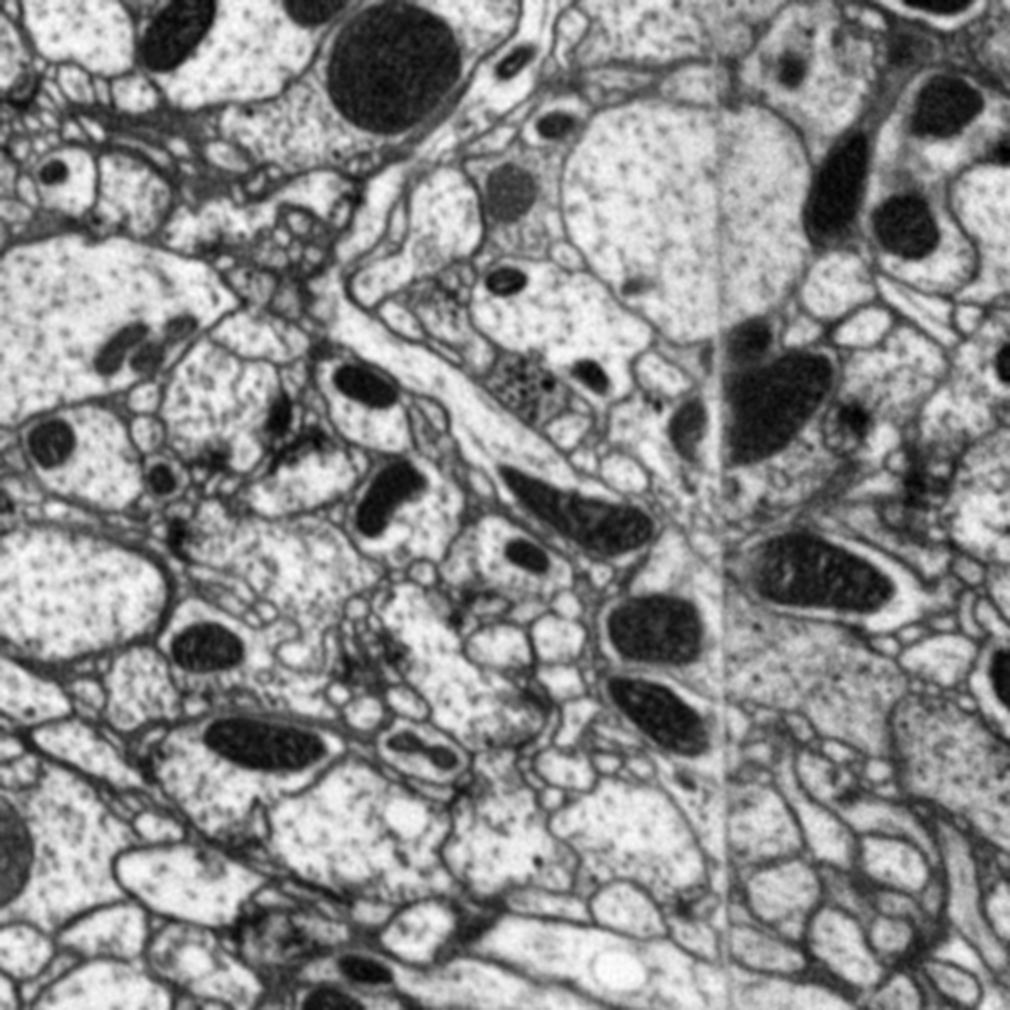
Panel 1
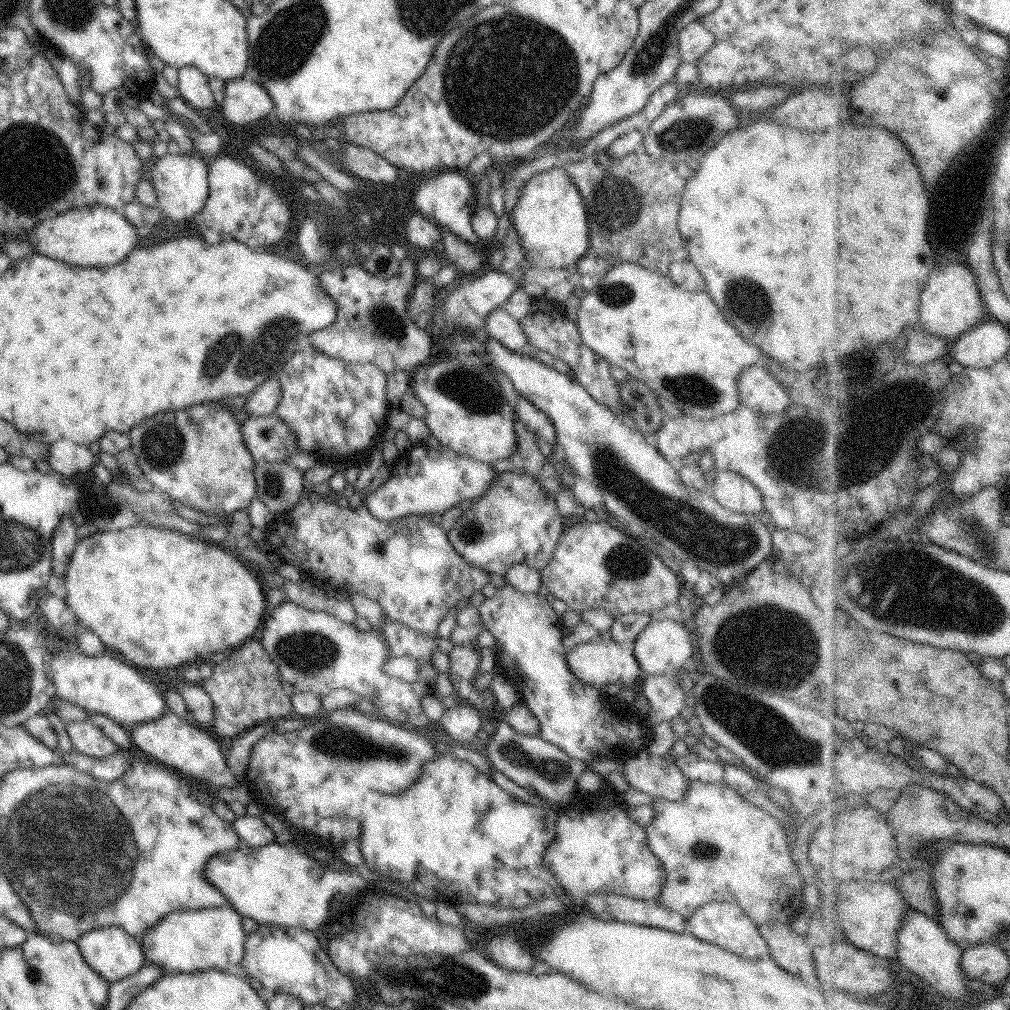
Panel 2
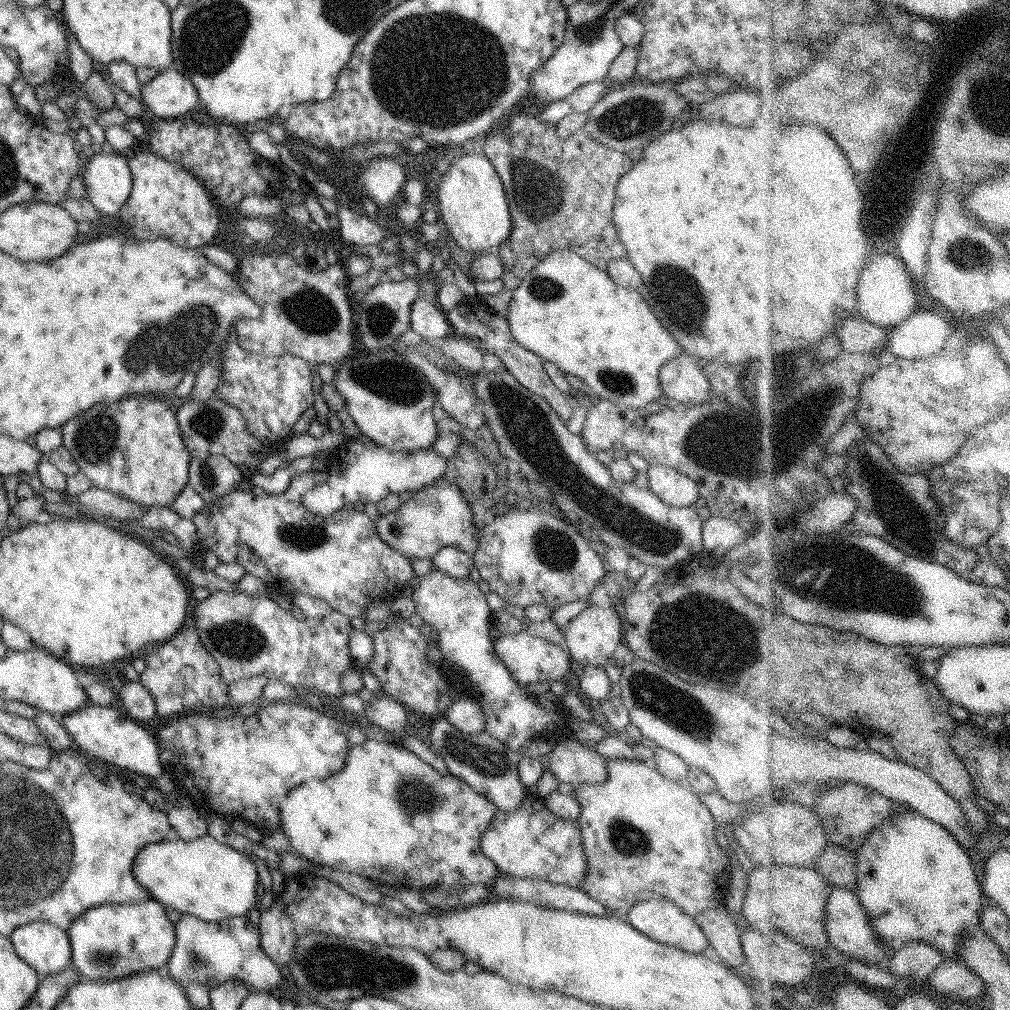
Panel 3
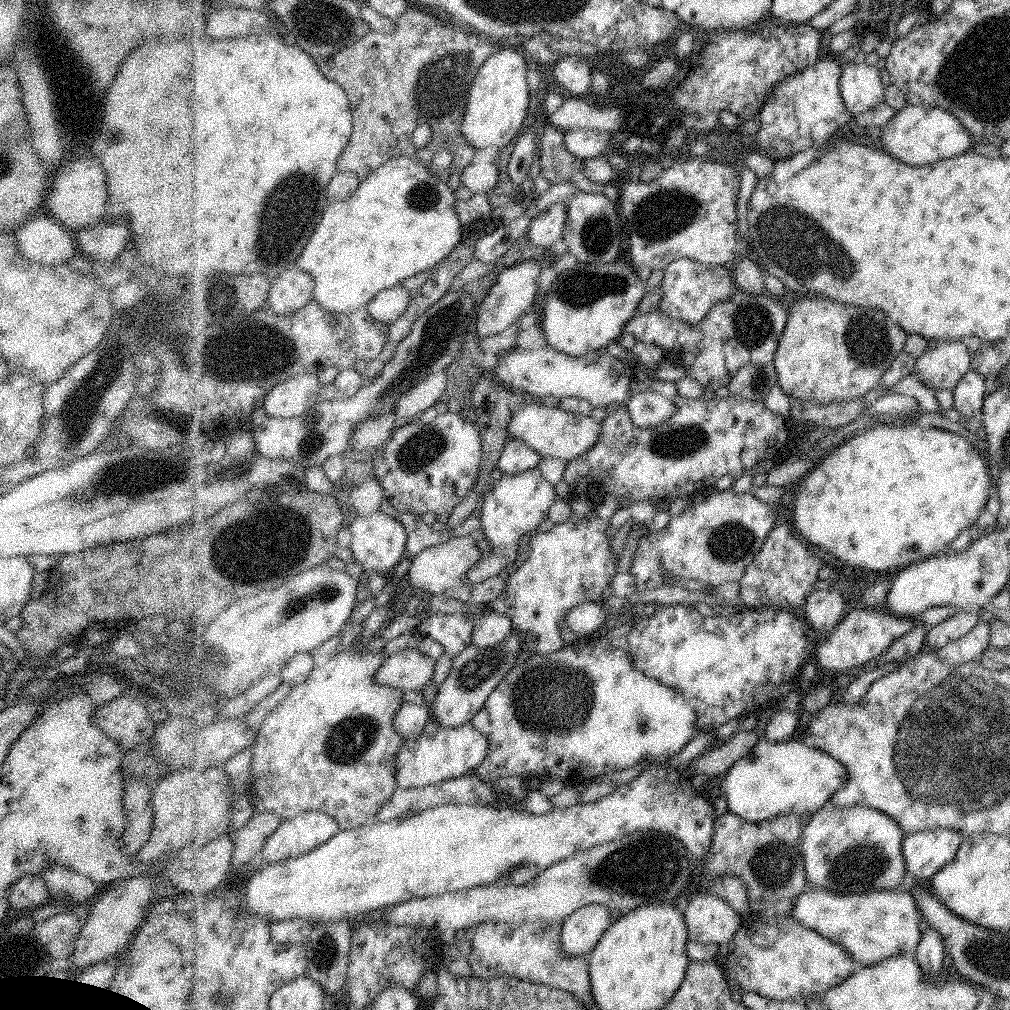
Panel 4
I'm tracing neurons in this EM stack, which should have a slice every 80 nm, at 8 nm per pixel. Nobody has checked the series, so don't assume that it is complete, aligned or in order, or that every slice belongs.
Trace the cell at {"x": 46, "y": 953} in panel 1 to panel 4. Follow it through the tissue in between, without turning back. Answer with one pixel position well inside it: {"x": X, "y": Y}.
{"x": 924, "y": 853}

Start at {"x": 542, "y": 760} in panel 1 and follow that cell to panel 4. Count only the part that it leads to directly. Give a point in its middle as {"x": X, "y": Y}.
{"x": 411, "y": 670}

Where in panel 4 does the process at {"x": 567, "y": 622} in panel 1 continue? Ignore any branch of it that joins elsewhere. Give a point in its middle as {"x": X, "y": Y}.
{"x": 377, "y": 543}

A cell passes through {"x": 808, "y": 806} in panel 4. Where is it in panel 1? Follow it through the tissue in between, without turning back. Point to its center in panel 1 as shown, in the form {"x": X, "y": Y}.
{"x": 199, "y": 885}

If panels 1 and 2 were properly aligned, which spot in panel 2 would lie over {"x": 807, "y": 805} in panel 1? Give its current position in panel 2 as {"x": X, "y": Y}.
{"x": 913, "y": 820}

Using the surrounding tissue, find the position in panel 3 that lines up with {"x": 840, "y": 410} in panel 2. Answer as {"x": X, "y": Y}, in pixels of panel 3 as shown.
{"x": 775, "y": 395}

